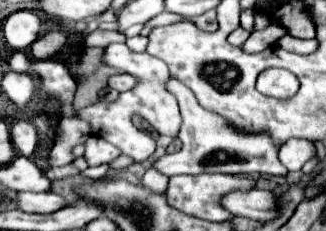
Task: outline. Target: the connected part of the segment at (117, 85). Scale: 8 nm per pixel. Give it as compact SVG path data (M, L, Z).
M129 74L113 75L109 79L109 87L115 91L127 91L133 88L138 82L138 79Z

